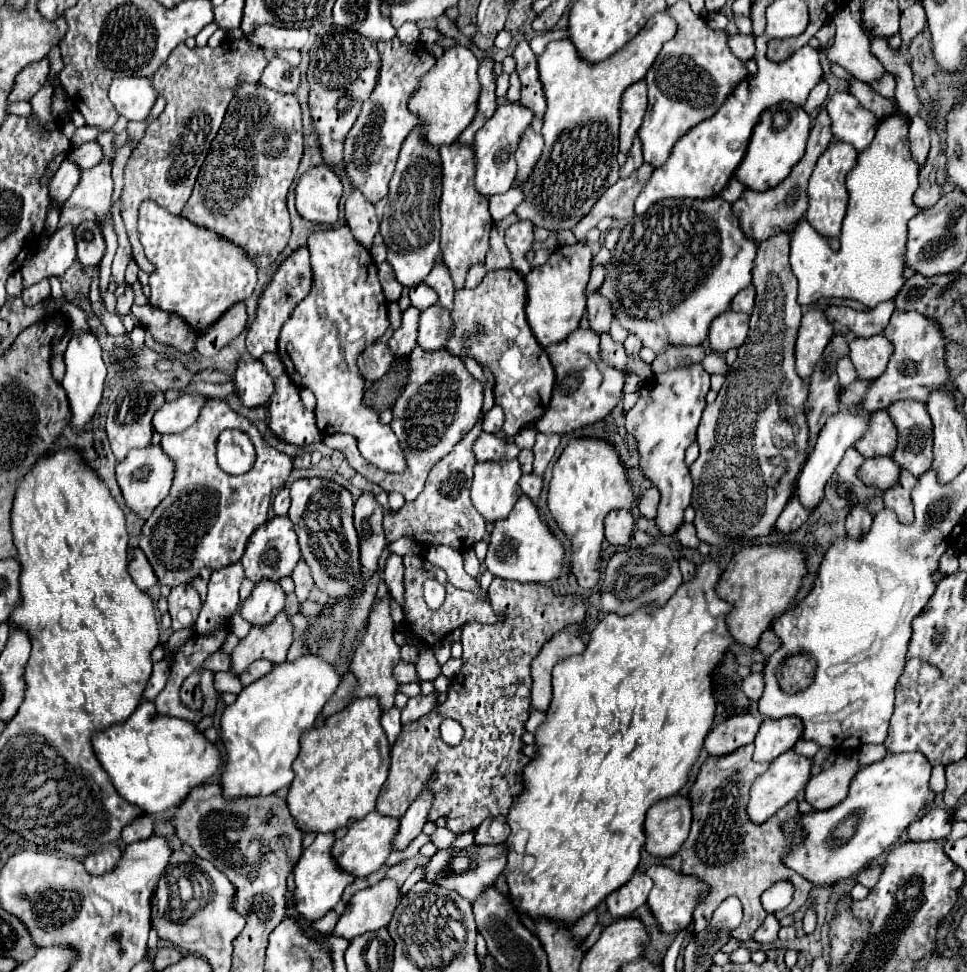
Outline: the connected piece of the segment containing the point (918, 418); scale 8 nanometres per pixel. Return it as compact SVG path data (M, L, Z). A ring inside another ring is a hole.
M920 401L892 403L892 423L898 429L898 447L892 459L912 475L922 475L932 467L932 421Z

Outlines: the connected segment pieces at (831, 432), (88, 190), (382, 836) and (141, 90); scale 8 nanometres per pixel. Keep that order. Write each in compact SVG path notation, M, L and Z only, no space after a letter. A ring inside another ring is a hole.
M840 409L840 413L832 415L822 431L822 435L818 437L818 447L814 449L814 455L810 455L810 459L804 463L802 471L800 471L800 477L798 477L798 489L796 489L796 497L800 499L802 507L808 509L808 511L814 511L822 499L824 499L824 487L830 479L830 475L834 473L836 465L840 463L844 451L848 447L852 447L858 437L862 437L866 433L866 423L868 423L868 417L870 413L864 413L864 415L850 415L848 409Z
M102 159L96 167L80 173L80 183L76 185L72 197L66 201L66 207L88 207L92 209L102 223L106 225L106 213L112 199L112 163Z
M376 811L370 813L370 815L366 815L364 819L356 821L342 839L334 841L332 851L330 851L332 857L334 857L334 863L342 871L346 871L346 873L350 873L354 877L366 877L366 875L374 873L376 869L380 869L384 865L386 857L390 855L390 841L396 835L398 823L400 821L390 819L390 817L382 817Z
M124 77L110 85L110 101L128 121L142 121L156 103L152 77Z

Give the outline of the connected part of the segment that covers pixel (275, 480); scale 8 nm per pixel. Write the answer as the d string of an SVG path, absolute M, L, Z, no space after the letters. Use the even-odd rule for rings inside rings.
M208 399L192 427L178 435L162 435L162 451L174 461L174 483L168 497L142 525L140 549L148 557L158 583L190 583L202 567L220 569L238 563L250 535L266 523L272 491L282 487L292 471L292 461L272 449L258 429L234 413L222 399ZM224 429L244 431L256 447L256 463L244 475L228 475L218 467L216 441Z

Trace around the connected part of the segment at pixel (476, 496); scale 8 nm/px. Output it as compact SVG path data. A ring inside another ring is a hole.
M518 459L484 461L474 465L472 479L472 505L484 515L488 523L506 519L514 503L522 495L518 479L522 477Z

